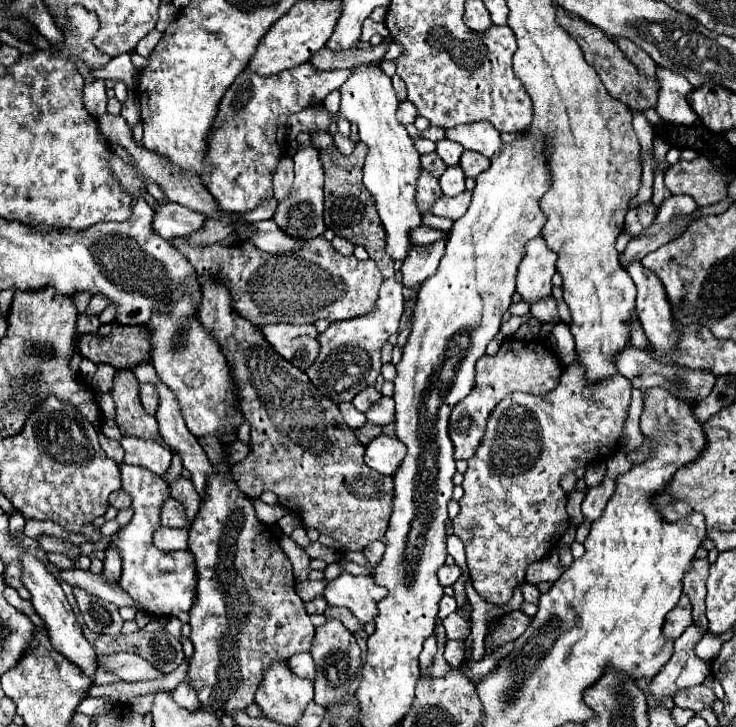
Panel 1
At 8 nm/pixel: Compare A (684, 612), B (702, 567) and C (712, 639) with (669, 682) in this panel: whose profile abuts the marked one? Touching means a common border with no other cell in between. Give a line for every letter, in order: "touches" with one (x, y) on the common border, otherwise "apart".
A: touches (684, 630)
B: touches (698, 627)
C: touches (696, 654)

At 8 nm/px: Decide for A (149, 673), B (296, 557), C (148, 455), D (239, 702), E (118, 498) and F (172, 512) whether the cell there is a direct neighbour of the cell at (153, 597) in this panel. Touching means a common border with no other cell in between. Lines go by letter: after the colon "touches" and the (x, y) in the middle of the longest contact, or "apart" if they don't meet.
A: apart
B: apart
C: touches (143, 467)
D: touches (196, 577)
E: touches (129, 494)
F: touches (160, 510)

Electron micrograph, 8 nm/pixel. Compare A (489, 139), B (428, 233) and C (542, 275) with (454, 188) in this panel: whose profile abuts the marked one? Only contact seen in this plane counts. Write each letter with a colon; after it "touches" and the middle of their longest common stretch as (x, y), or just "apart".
A: apart
B: apart
C: apart

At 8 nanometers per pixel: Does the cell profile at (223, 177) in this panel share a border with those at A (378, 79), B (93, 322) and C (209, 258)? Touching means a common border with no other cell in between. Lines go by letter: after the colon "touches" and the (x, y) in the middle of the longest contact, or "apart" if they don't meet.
A: touches (346, 79)
B: apart
C: apart

